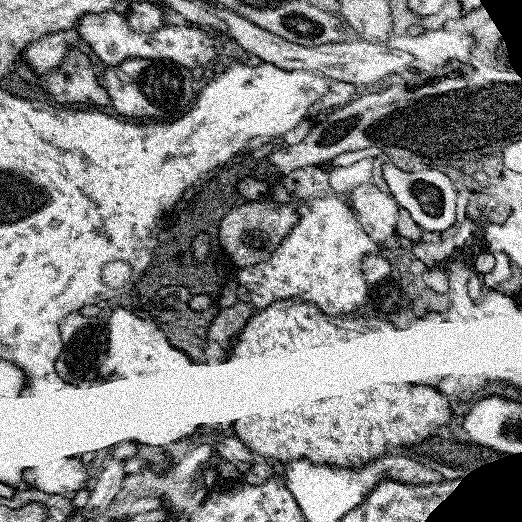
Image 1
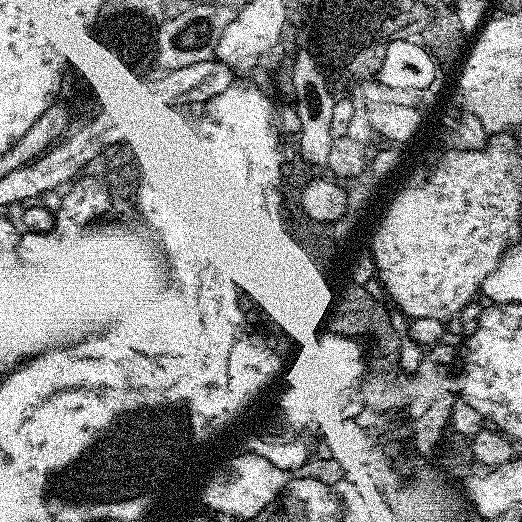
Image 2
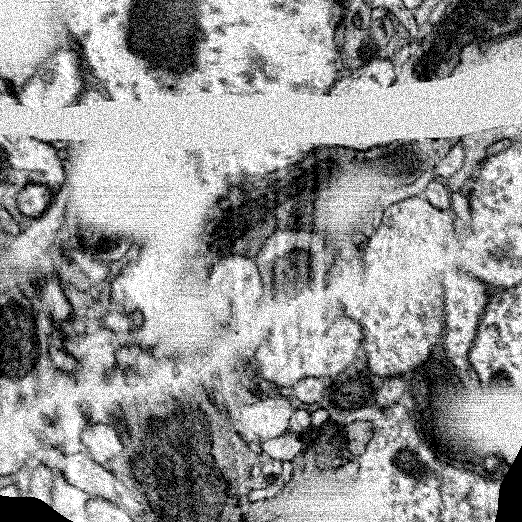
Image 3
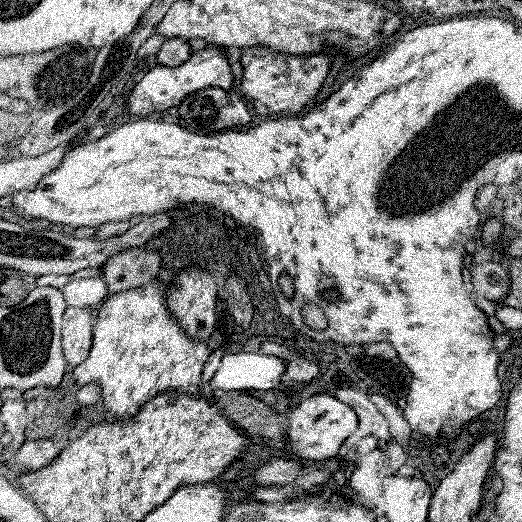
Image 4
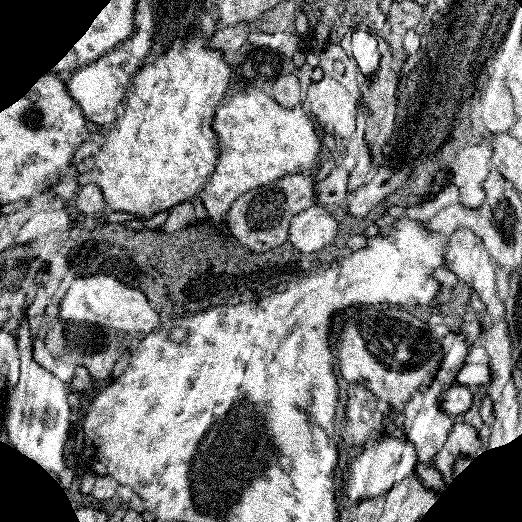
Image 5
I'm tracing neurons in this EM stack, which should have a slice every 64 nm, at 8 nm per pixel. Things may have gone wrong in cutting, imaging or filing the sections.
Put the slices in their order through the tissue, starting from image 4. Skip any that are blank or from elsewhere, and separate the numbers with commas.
4, 1, 2, 5, 3

